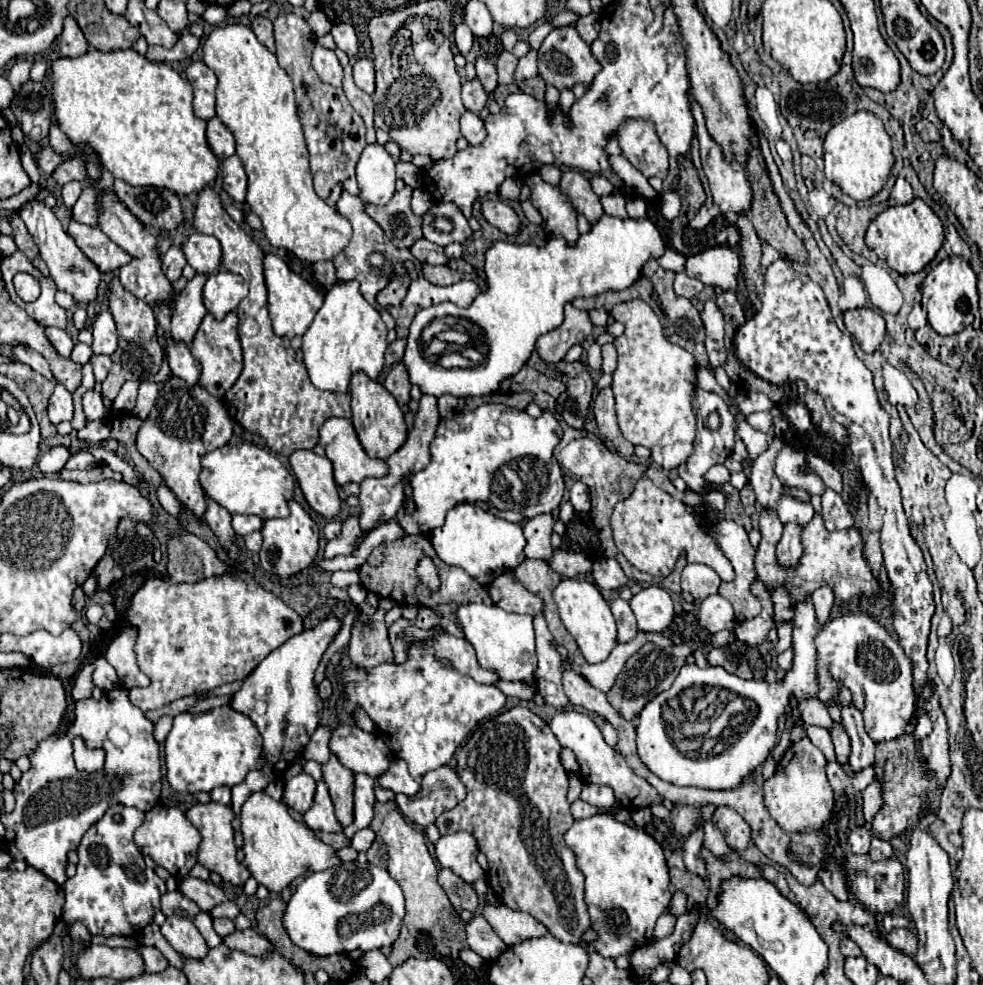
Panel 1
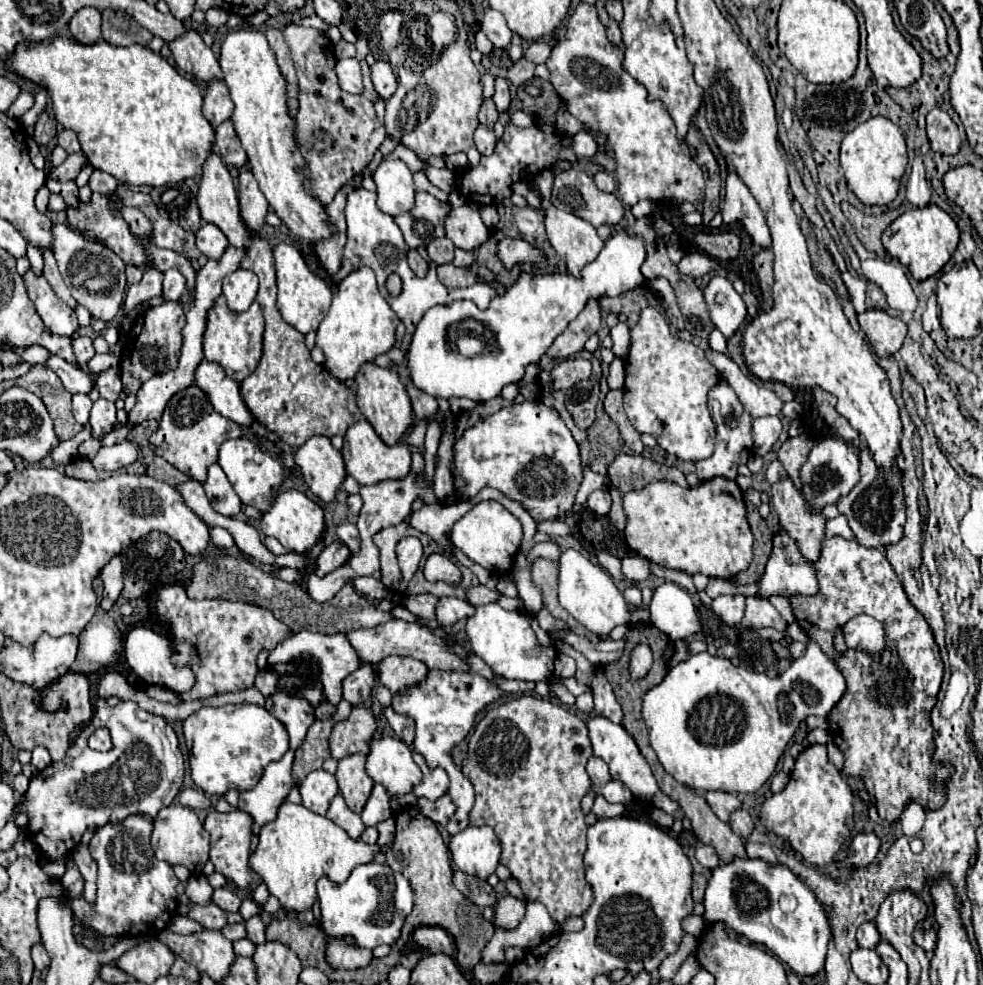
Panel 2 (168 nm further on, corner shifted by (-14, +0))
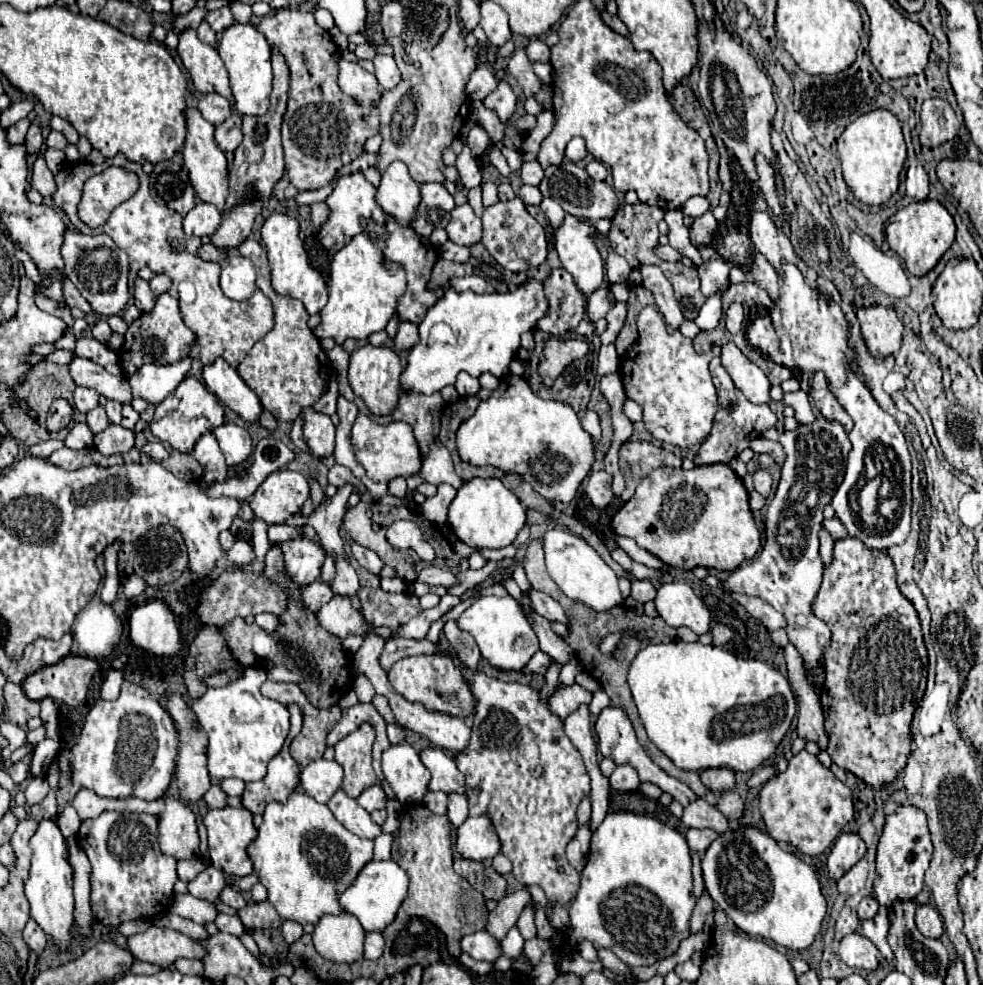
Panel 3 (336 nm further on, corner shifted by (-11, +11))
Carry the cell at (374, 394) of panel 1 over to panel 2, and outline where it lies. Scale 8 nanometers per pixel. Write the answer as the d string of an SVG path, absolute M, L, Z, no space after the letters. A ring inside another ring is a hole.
M364 363L362 371L356 375L356 391L358 391L358 407L362 415L370 421L378 437L386 445L396 445L402 441L408 427L414 423L414 409L410 407L410 397L394 369L382 369L376 363Z

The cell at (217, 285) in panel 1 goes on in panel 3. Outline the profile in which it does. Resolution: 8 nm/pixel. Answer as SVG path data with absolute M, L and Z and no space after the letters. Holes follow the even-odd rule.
M239 254L229 256L223 262L221 290L231 300L247 300L255 292L255 278L257 278L257 268L253 266L251 260Z

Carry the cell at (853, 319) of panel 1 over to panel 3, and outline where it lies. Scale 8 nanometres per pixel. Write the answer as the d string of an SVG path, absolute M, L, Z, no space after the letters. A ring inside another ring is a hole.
M859 308L857 320L861 324L861 336L873 358L887 358L901 348L903 322L893 308Z

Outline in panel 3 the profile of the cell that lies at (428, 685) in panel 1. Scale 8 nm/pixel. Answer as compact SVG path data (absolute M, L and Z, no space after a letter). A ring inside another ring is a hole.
M449 794L447 816L453 826L461 826L467 818L467 798L465 794Z

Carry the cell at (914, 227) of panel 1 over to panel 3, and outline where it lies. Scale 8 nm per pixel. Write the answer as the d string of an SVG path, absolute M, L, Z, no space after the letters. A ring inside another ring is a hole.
M937 200L913 202L889 218L889 224L885 228L885 240L887 240L889 248L895 250L899 254L899 258L903 258L909 274L925 276L929 270L935 268L939 258L953 244L955 222L953 222L951 214Z

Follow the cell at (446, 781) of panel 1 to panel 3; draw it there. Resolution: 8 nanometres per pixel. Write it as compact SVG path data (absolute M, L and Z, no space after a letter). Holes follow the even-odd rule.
M427 792L425 794L425 806L435 814L447 812L447 794L445 792Z

